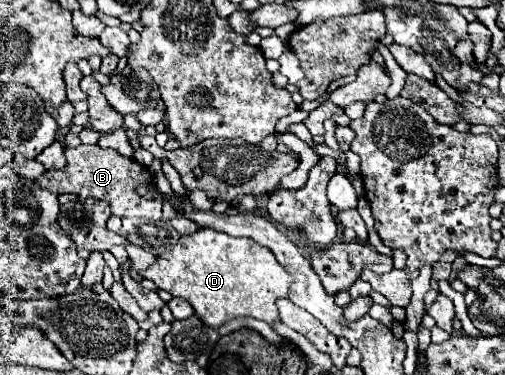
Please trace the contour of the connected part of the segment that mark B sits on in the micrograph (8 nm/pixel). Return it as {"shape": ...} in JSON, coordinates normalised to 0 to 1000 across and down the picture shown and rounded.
{"shape":[[[160,384],[152,395],[129,395],[129,416],[133,416],[133,443],[125,453],[89,459],[81,475],[73,475],[77,501],[89,501],[109,517],[137,512],[137,517],[152,517],[156,528],[208,533],[228,576],[271,581],[279,592],[303,592],[303,597],[319,592],[319,549],[323,549],[319,517],[307,507],[303,533],[287,533],[283,523],[271,523],[271,496],[279,491],[303,496],[303,464],[291,443],[275,437],[263,421],[240,416],[220,395],[172,389],[172,384]]]}

